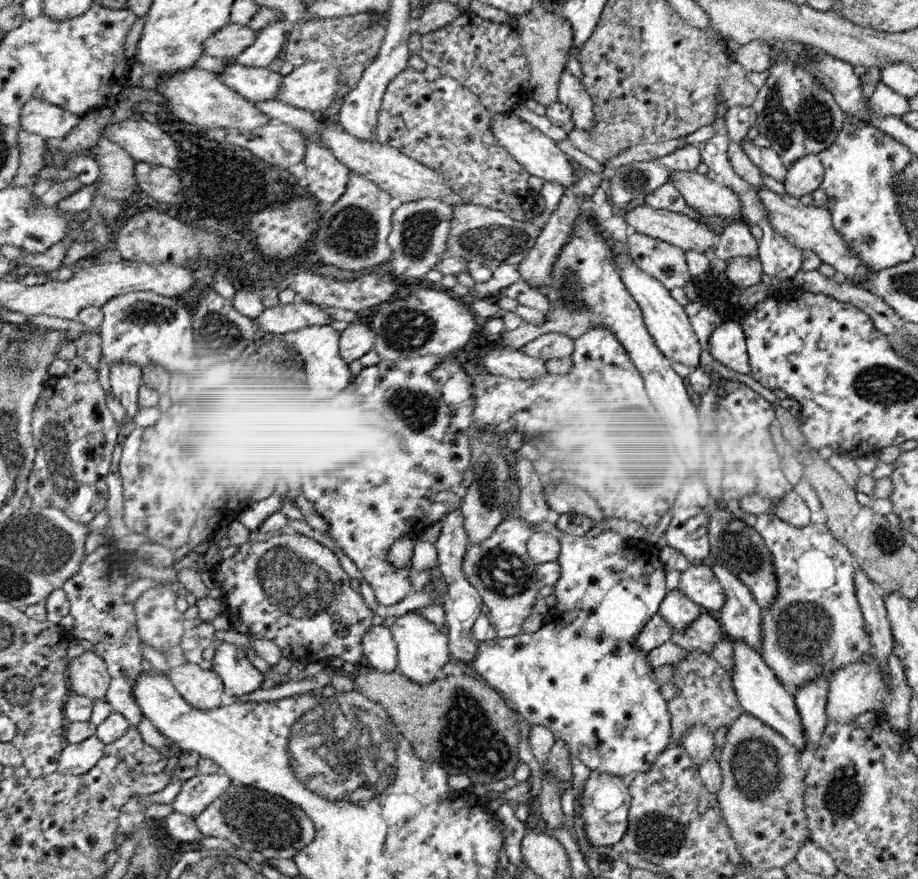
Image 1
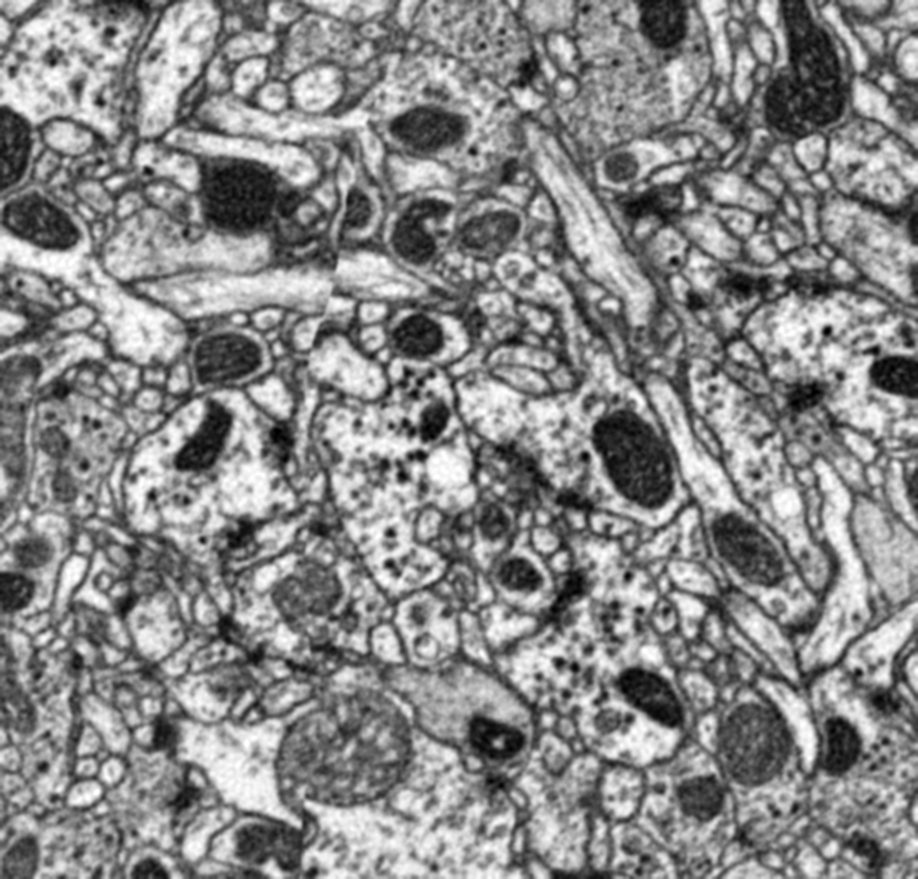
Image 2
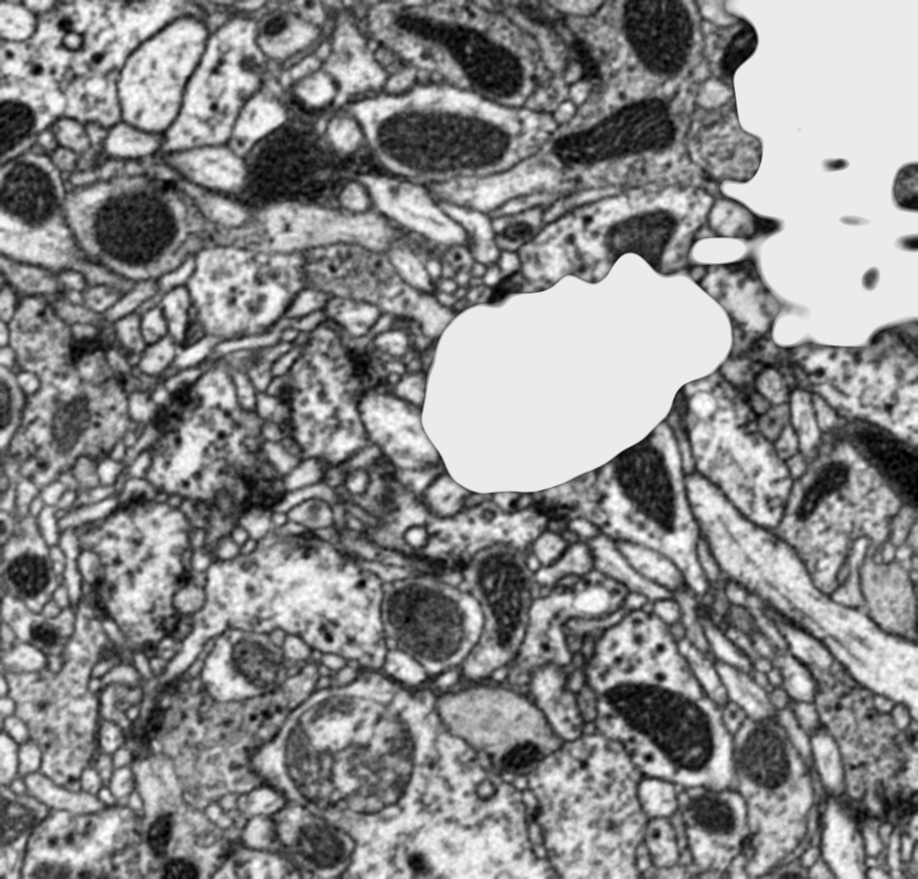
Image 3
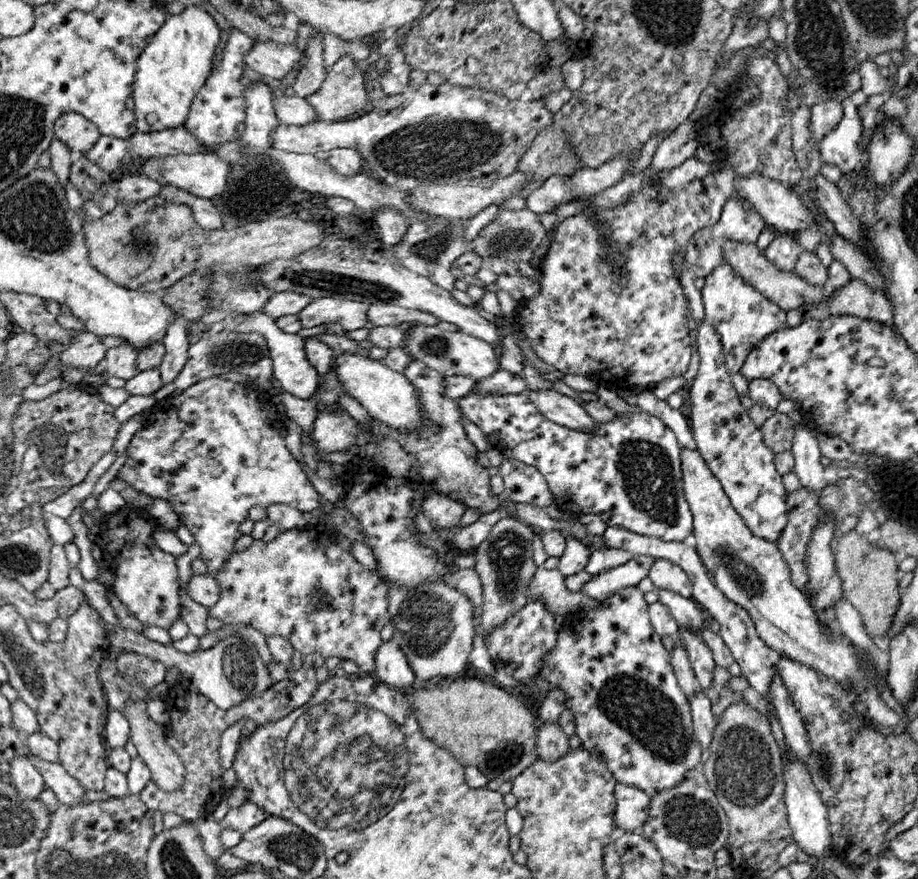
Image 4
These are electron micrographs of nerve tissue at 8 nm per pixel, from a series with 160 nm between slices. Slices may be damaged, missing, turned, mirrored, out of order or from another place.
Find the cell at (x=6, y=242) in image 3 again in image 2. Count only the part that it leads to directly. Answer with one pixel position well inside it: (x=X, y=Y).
(x=32, y=230)

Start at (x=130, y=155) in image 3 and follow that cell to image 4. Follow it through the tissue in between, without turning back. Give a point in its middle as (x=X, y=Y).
(x=173, y=142)

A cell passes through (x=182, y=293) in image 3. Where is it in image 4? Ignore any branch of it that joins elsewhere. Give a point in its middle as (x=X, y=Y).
(x=176, y=359)

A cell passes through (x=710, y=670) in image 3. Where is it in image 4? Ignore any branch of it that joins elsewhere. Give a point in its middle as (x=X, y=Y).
(x=702, y=710)

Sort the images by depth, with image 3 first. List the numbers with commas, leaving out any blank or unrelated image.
3, 4, 2, 1

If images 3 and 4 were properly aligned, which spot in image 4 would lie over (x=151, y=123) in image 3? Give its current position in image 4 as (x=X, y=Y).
(x=157, y=129)

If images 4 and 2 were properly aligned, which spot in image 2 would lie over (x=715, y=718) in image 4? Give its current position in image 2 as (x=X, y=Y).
(x=730, y=700)

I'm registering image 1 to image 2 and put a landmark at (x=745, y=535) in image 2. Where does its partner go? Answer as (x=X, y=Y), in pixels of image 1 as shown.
(x=742, y=539)

